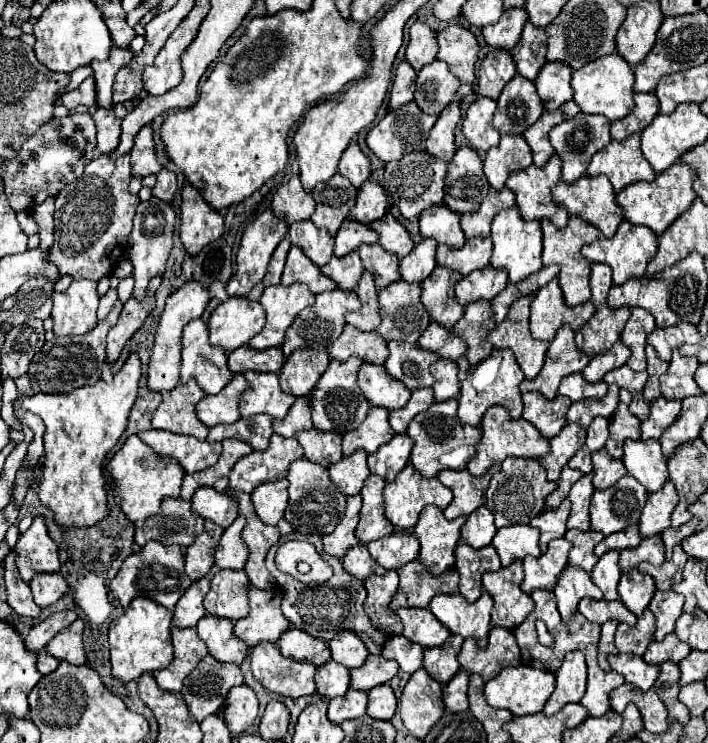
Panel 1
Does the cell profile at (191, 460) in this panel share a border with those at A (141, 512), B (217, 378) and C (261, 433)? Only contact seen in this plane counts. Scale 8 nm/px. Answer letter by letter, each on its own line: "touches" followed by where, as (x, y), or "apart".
A: touches (161, 454)
B: apart
C: touches (214, 441)

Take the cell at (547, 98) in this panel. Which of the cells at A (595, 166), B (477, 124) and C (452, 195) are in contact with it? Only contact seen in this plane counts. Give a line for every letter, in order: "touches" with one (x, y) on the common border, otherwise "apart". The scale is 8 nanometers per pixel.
A: apart
B: apart
C: apart

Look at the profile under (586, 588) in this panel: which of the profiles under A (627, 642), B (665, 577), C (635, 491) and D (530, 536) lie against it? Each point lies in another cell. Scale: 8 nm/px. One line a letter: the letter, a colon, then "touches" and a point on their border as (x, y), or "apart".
A: apart
B: apart
C: apart
D: apart

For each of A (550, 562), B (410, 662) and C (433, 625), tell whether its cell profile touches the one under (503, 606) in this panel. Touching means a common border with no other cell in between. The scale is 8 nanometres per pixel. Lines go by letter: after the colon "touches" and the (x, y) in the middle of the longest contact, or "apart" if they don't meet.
A: touches (522, 579)
B: apart
C: apart

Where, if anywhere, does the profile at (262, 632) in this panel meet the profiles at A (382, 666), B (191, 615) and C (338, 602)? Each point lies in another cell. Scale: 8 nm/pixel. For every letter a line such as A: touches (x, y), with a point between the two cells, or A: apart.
A: apart
B: apart
C: touches (280, 607)

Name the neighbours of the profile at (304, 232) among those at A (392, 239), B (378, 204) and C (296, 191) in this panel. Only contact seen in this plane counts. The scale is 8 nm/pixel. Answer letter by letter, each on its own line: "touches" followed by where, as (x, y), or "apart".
A: apart
B: apart
C: touches (298, 221)

